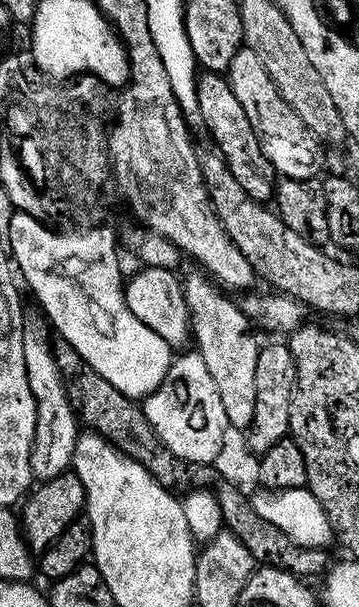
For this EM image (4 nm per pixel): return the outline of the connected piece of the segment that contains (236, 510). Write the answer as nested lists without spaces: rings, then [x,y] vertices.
[[[55,340],[53,347],[54,358],[66,384],[70,406],[74,408],[74,416],[87,430],[98,433],[105,441],[111,441],[120,452],[143,465],[168,490],[186,491],[191,487],[214,487],[217,483],[216,494],[222,512],[223,526],[238,537],[240,543],[244,543],[244,547],[248,547],[248,551],[259,566],[279,569],[299,579],[318,576],[321,578],[327,572],[331,561],[325,548],[313,549],[292,543],[292,539],[288,539],[288,535],[284,535],[280,527],[268,523],[268,519],[263,519],[253,510],[249,496],[242,494],[231,483],[220,480],[213,464],[187,464],[181,461],[160,439],[160,435],[156,435],[152,423],[148,423],[145,408],[135,398],[116,391],[116,387],[112,387],[112,383],[108,383],[104,375],[94,370],[67,341]]]

